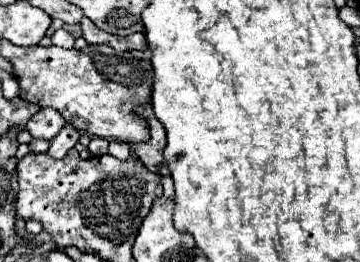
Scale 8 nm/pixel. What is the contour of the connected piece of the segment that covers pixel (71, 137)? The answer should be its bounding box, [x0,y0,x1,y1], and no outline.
[48,123,80,159]

